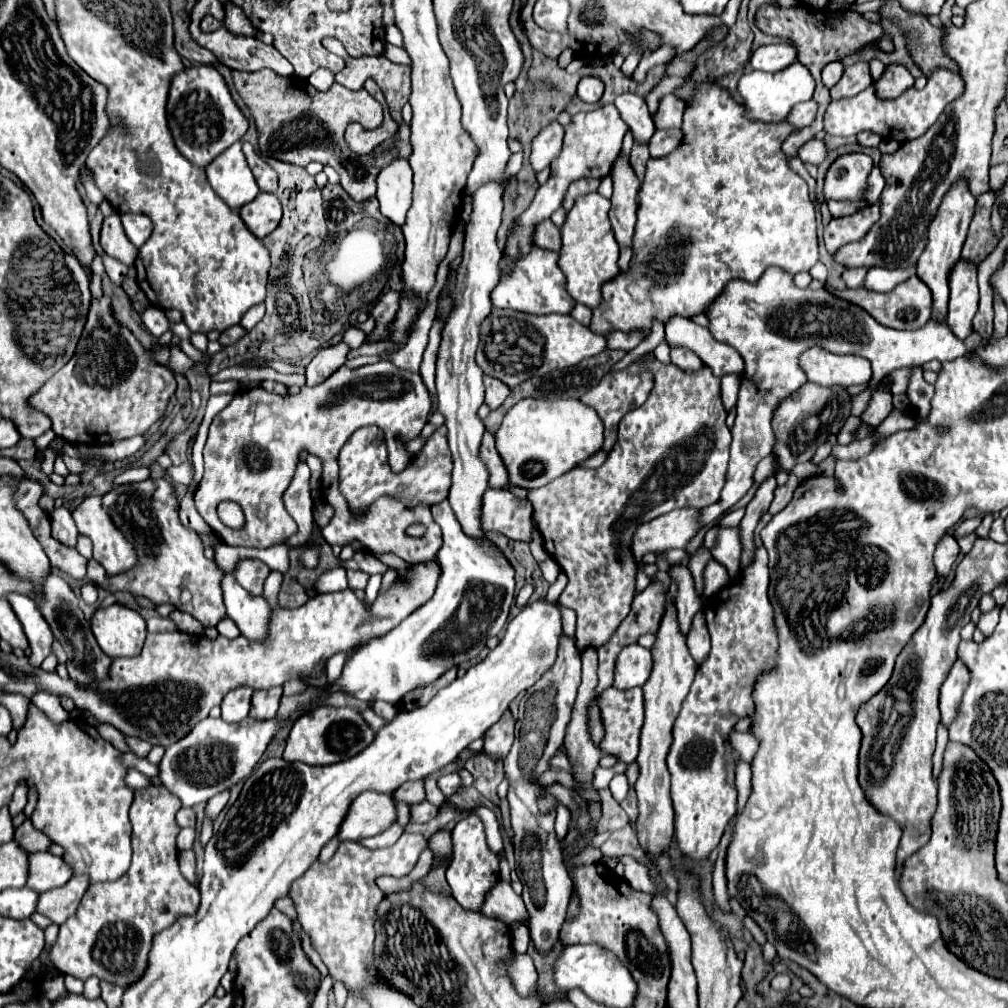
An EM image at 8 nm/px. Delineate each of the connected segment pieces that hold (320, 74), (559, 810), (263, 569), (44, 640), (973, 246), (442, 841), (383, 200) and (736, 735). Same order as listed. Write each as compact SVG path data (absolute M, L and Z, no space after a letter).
M318 68L318 70L314 70L314 72L310 74L308 82L310 82L316 90L326 92L326 90L330 90L330 86L334 84L334 72L330 72L330 70L326 70L326 68Z
M556 804L556 836L558 840L564 840L570 824L570 810L564 804Z
M242 560L236 568L236 580L254 596L262 594L262 584L272 570L262 560Z
M8 594L6 600L10 602L10 606L14 608L18 620L24 626L24 632L28 636L30 648L32 648L32 656L30 656L30 664L32 666L40 666L42 660L50 654L54 636L52 630L48 626L48 622L42 618L40 610L36 608L36 604L20 594Z
M986 192L978 198L976 214L969 226L966 241L962 249L962 260L980 264L996 246L996 238L990 222L991 210L996 200L994 192Z
M442 830L428 839L428 847L436 857L449 856L452 853L451 832Z
M394 160L380 172L376 198L380 202L380 212L394 226L402 226L412 204L412 168L408 160Z
M732 732L730 736L730 744L734 746L734 750L740 754L740 758L744 762L752 762L756 750L758 750L758 738L752 732Z

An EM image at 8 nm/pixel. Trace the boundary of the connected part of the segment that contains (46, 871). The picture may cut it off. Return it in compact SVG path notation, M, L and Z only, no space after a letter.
M50 852L30 854L30 878L26 882L28 888L42 894L66 884L72 876L74 872L70 864L66 864L60 856L54 856Z

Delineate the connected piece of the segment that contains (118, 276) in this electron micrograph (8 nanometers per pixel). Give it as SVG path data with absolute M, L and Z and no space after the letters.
M104 254L104 256L102 256L102 260L104 260L104 266L106 266L106 274L108 274L108 278L110 278L112 282L124 282L124 278L126 278L126 274L128 274L130 266L122 264L120 260L110 258L108 254Z

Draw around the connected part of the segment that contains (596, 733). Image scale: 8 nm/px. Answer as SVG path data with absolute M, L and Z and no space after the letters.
M596 702L590 706L590 732L592 732L592 738L594 742L598 744L602 740L602 722L600 722L600 712L598 712L598 706Z

